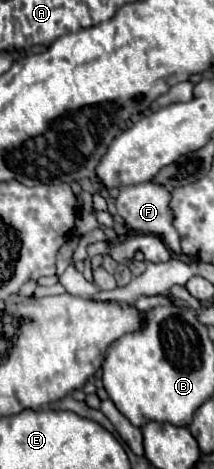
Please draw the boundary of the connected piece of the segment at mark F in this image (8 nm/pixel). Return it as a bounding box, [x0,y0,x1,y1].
[117,181,181,255]

